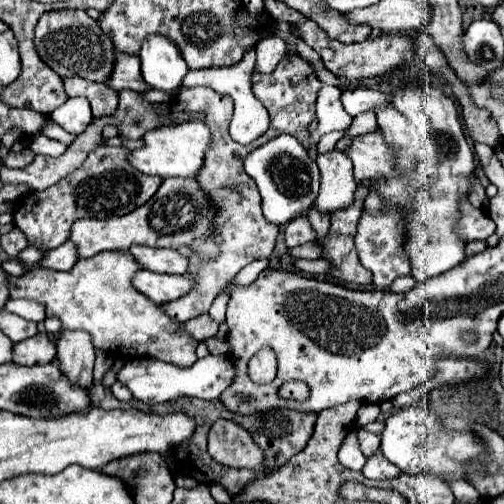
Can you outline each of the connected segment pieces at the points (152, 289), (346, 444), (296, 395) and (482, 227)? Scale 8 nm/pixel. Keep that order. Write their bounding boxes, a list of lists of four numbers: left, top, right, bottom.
[[134,270,194,304],[338,430,366,470],[282,382,308,400],[458,202,496,242]]

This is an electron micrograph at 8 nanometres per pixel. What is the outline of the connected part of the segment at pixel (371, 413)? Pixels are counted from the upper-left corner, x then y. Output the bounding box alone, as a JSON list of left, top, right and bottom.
[356,404,380,426]

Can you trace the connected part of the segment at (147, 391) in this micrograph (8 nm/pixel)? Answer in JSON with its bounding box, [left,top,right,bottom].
[118,356,234,404]

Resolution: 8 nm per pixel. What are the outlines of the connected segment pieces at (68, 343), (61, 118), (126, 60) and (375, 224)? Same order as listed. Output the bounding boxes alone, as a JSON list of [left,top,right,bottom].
[[56,330,96,386],[50,98,94,134],[108,52,150,92],[356,210,410,290]]

